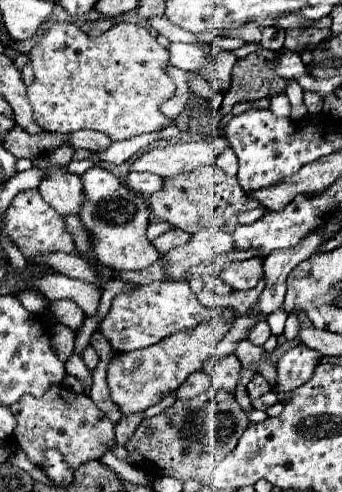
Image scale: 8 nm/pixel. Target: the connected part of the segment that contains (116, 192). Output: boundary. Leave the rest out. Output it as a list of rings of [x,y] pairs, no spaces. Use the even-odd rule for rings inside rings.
[[[92,166],[82,176],[84,186],[84,204],[80,208],[80,222],[84,224],[86,232],[92,236],[92,252],[96,254],[98,262],[116,270],[116,272],[130,272],[130,270],[144,270],[152,266],[160,254],[146,238],[148,228],[148,204],[146,200],[128,190],[110,170]]]

